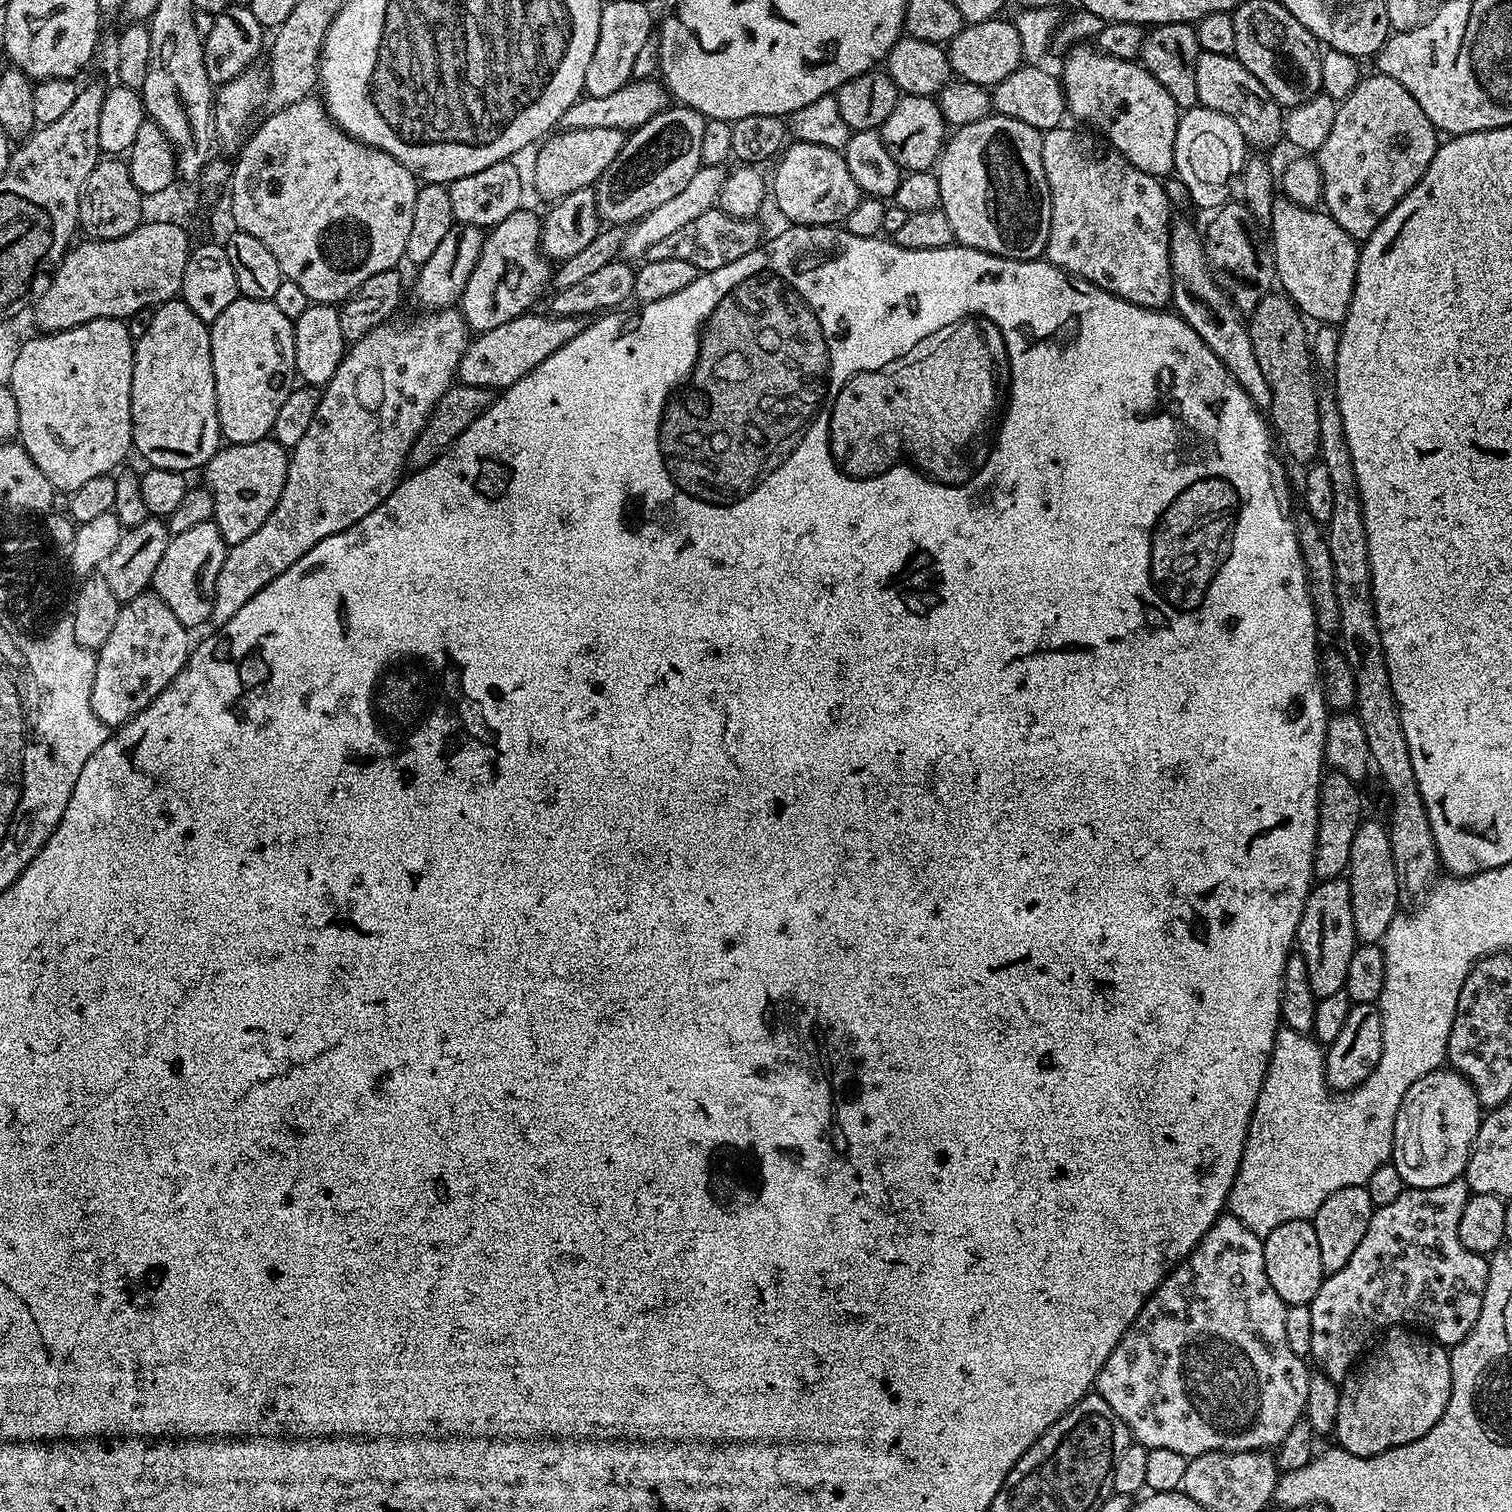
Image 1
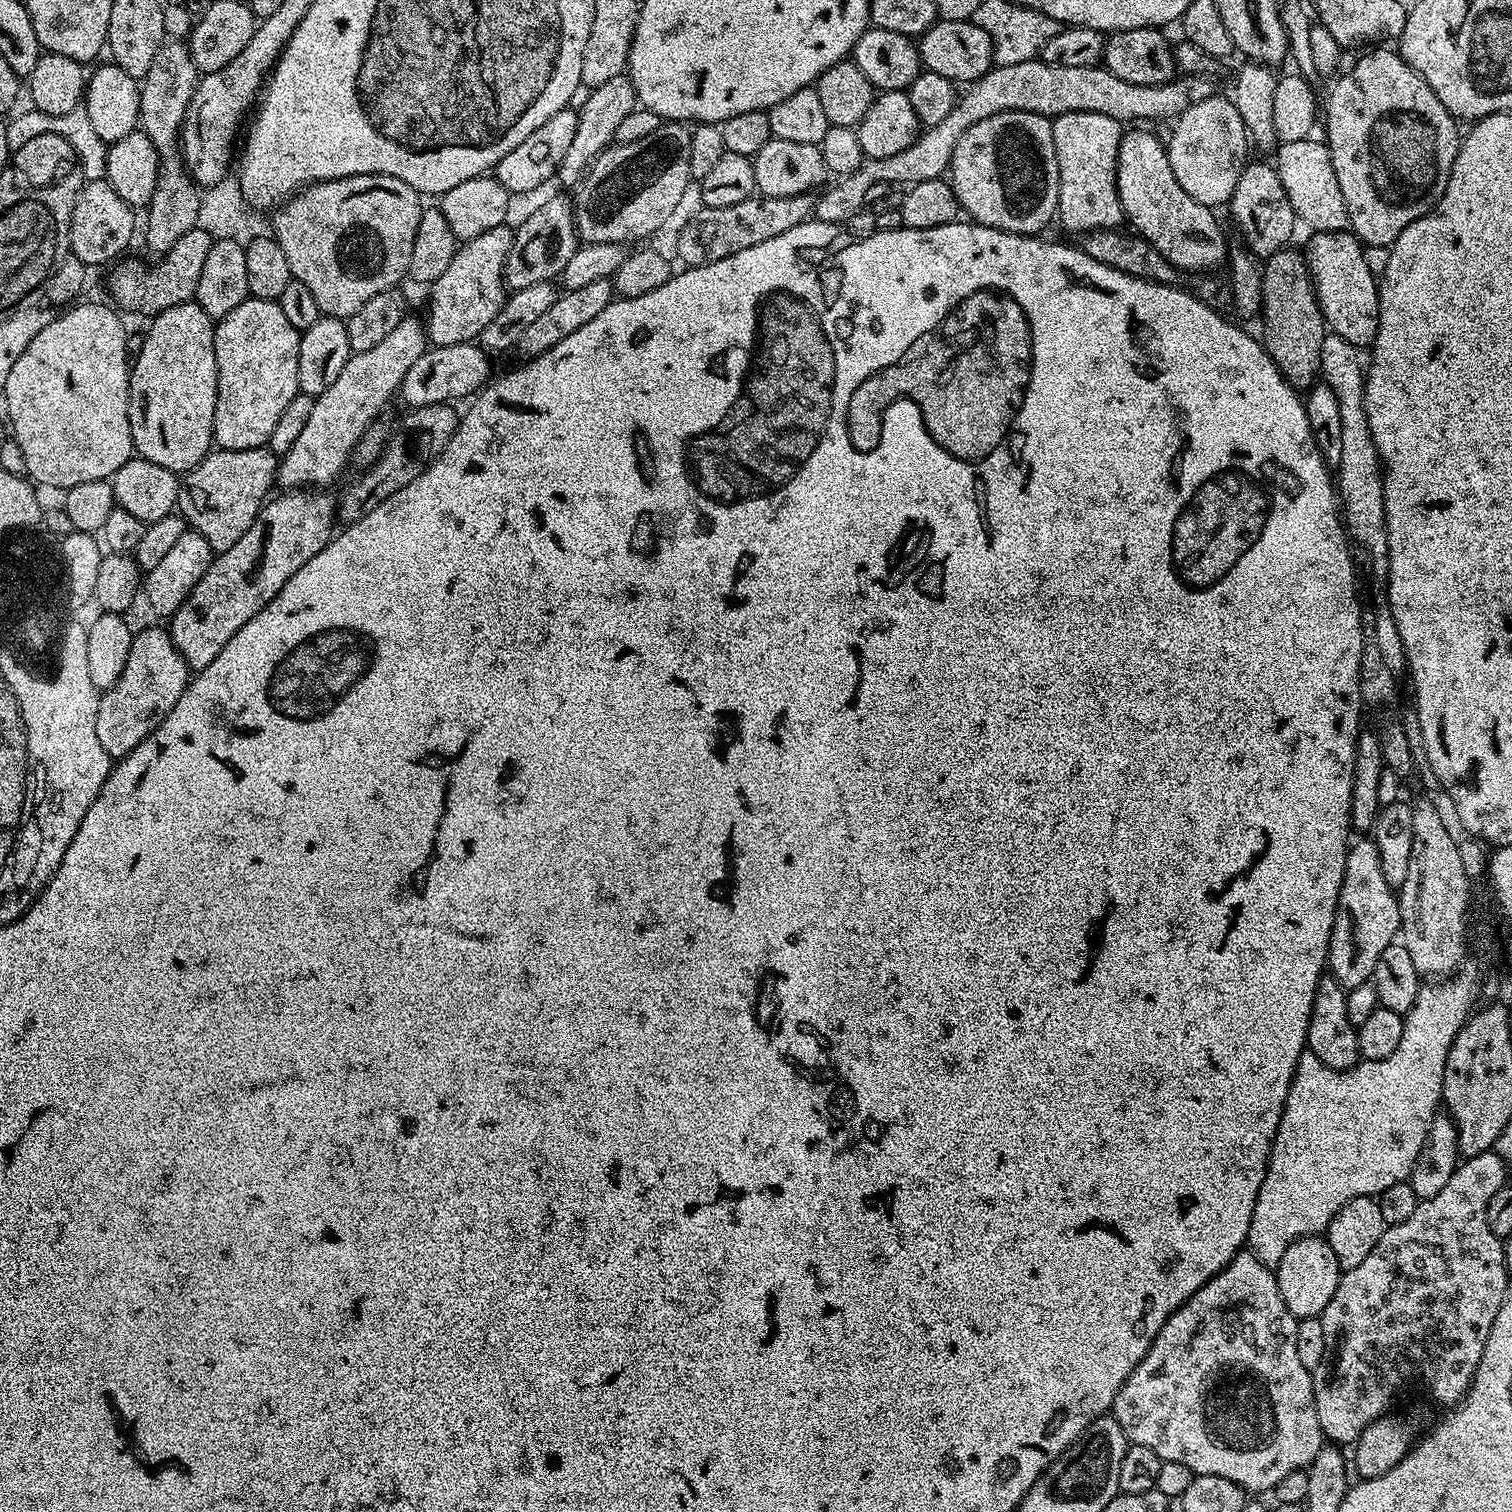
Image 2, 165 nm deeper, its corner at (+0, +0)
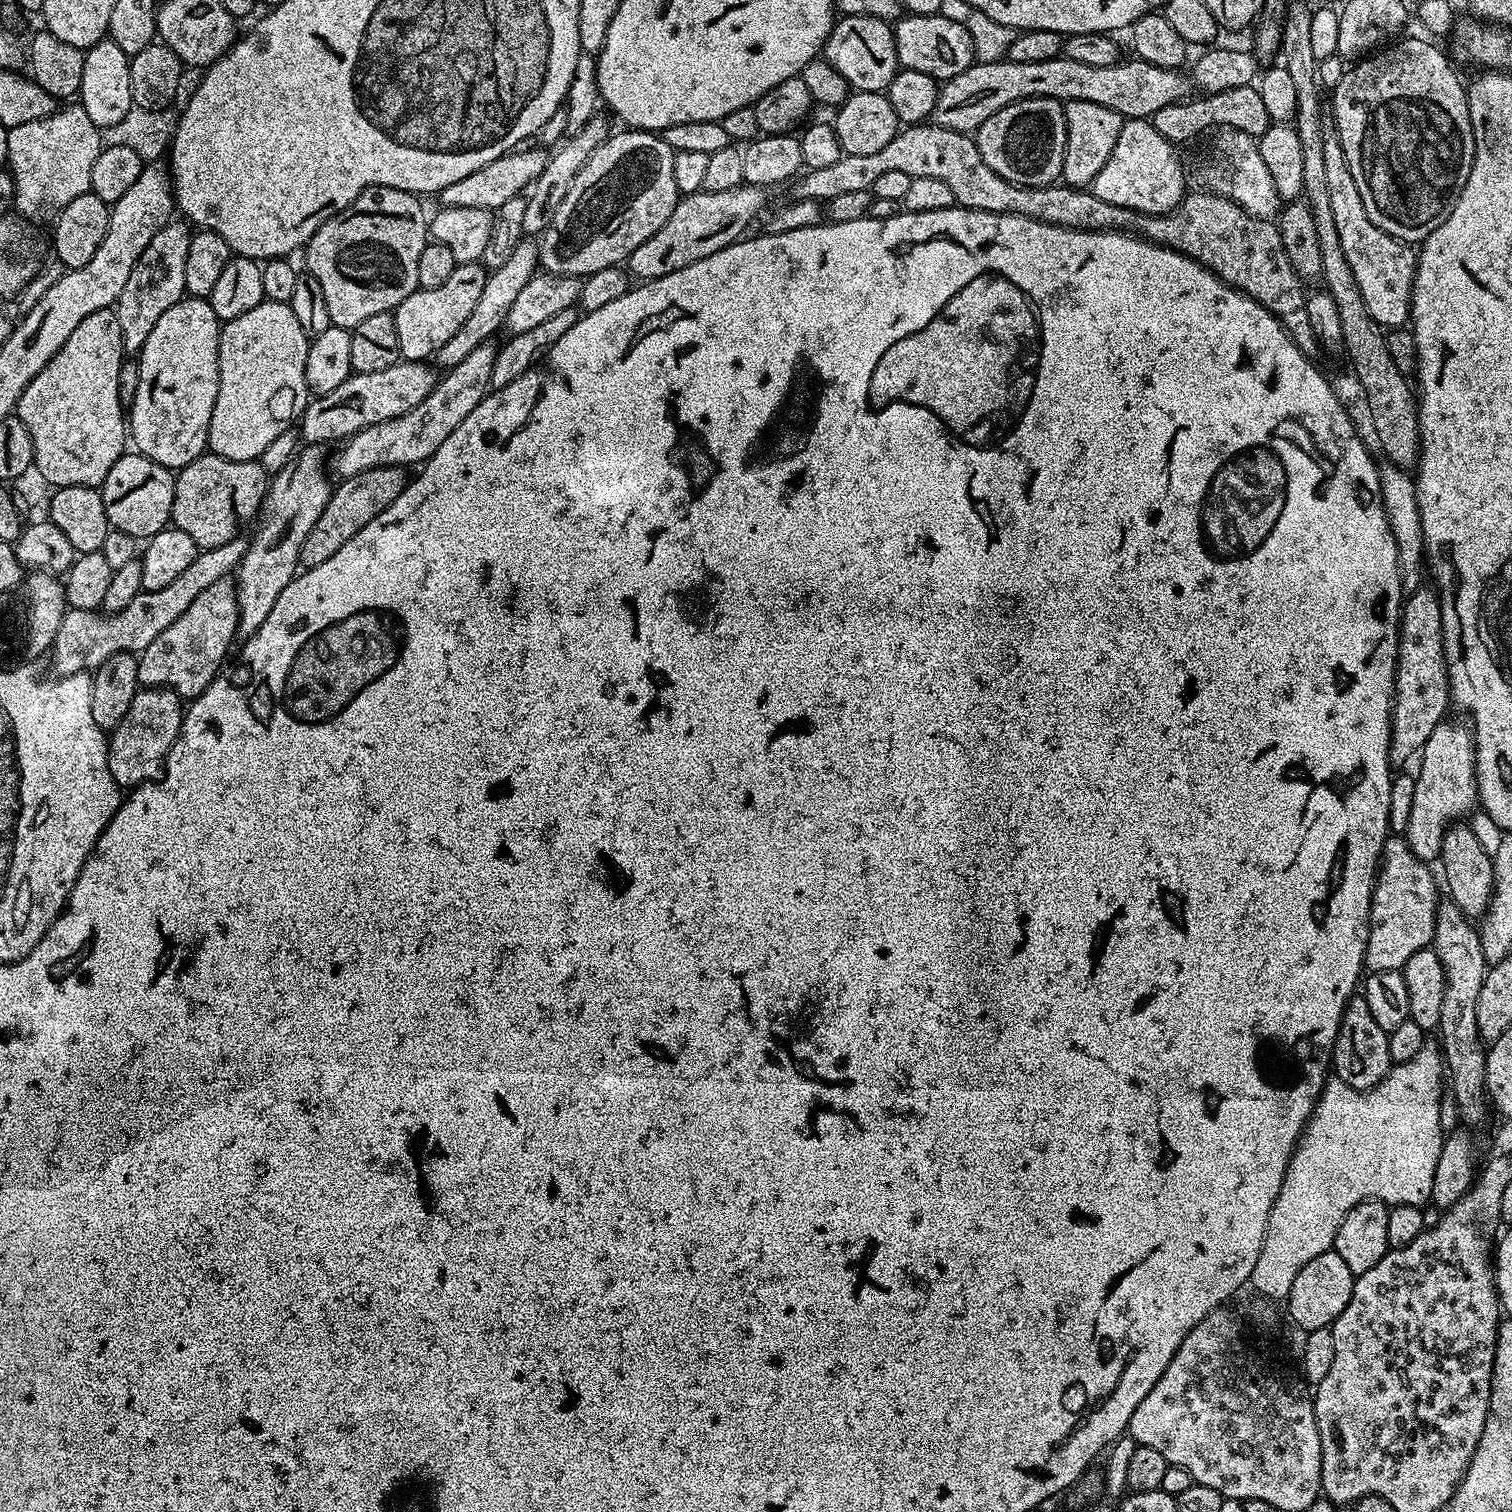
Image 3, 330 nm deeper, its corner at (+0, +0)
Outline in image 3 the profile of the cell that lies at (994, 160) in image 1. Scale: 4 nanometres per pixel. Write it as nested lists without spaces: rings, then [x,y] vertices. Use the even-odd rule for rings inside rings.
[[[1054,98],[1019,100],[998,110],[977,128],[974,139],[982,162],[1002,178],[1027,188],[1057,183],[1064,171],[1068,123],[1064,104]]]

